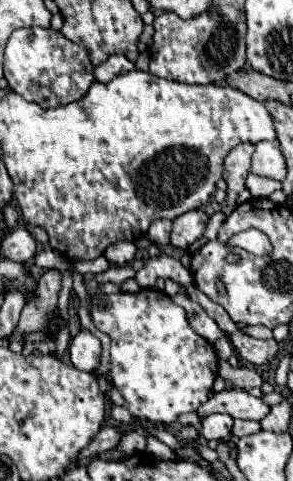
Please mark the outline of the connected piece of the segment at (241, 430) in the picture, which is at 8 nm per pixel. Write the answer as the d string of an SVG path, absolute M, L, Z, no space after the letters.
M236 420L234 422L234 428L232 428L232 434L234 436L248 436L248 434L254 434L260 430L260 422L252 422L252 420Z

